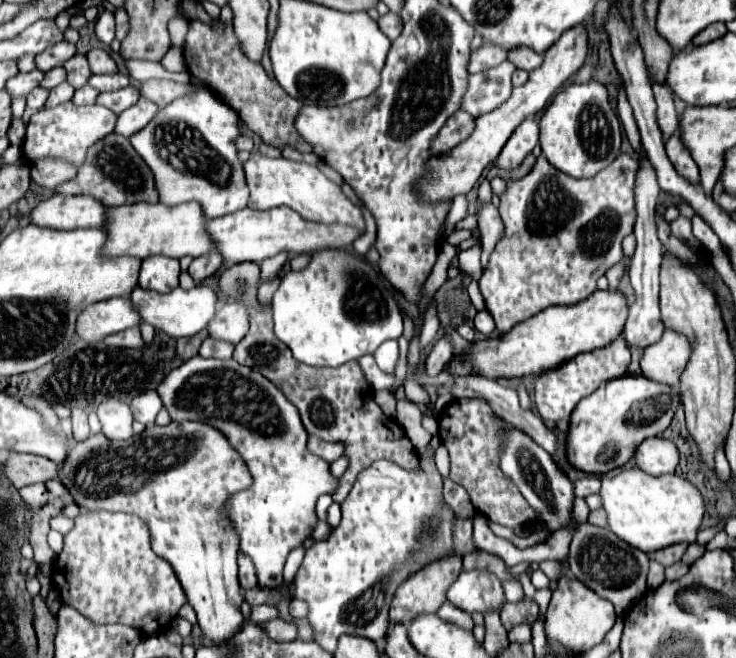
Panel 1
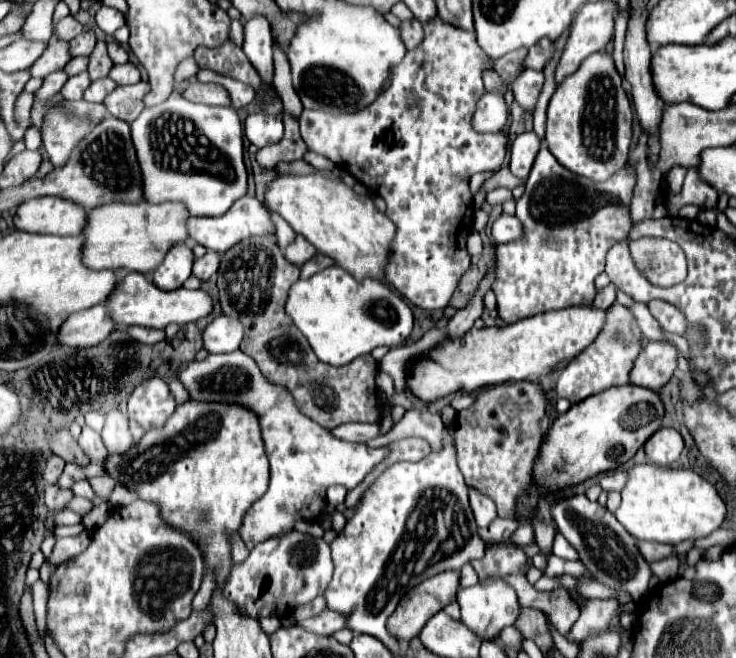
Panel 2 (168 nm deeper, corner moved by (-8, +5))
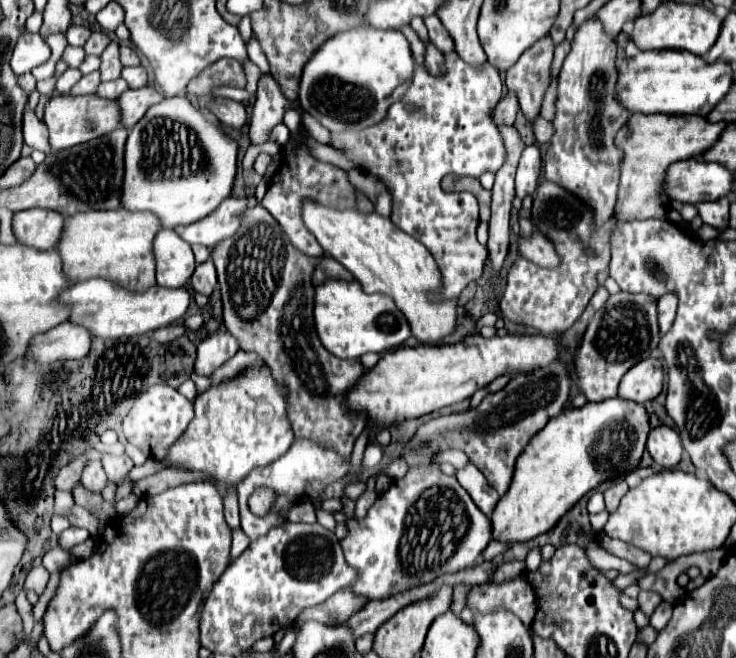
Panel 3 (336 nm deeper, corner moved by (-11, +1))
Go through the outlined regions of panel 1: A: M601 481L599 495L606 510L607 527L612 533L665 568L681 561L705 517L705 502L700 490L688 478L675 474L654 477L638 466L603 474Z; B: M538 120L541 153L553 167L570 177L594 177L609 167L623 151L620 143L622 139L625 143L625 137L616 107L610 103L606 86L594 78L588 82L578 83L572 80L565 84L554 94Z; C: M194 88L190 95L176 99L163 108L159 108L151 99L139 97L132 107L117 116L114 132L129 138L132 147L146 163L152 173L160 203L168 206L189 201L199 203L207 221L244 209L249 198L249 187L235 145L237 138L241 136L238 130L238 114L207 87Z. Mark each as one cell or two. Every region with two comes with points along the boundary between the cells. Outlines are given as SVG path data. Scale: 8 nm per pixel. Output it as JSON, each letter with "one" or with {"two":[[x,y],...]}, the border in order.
{"A":{"two":[[688,544],[686,542],[677,542],[652,550],[648,554]]},"B":"one","C":{"two":[[159,108],[145,126],[128,137]]}}

